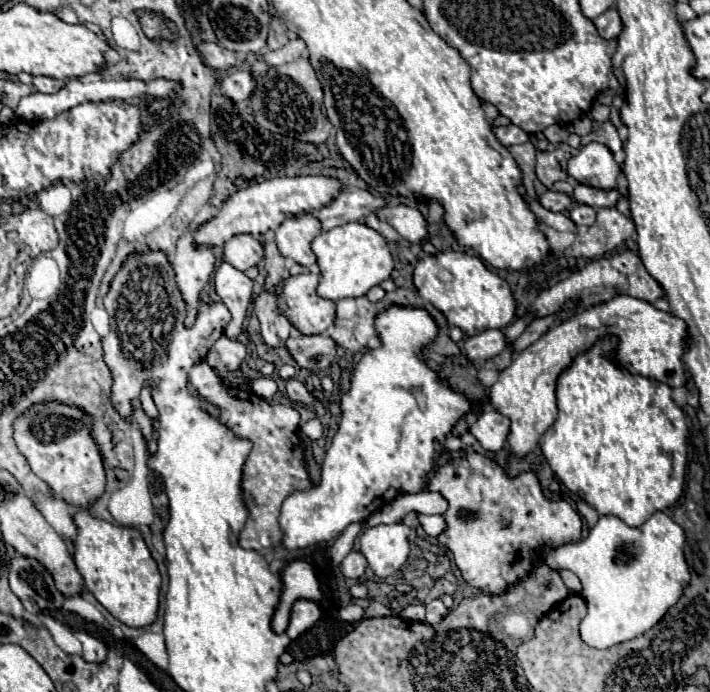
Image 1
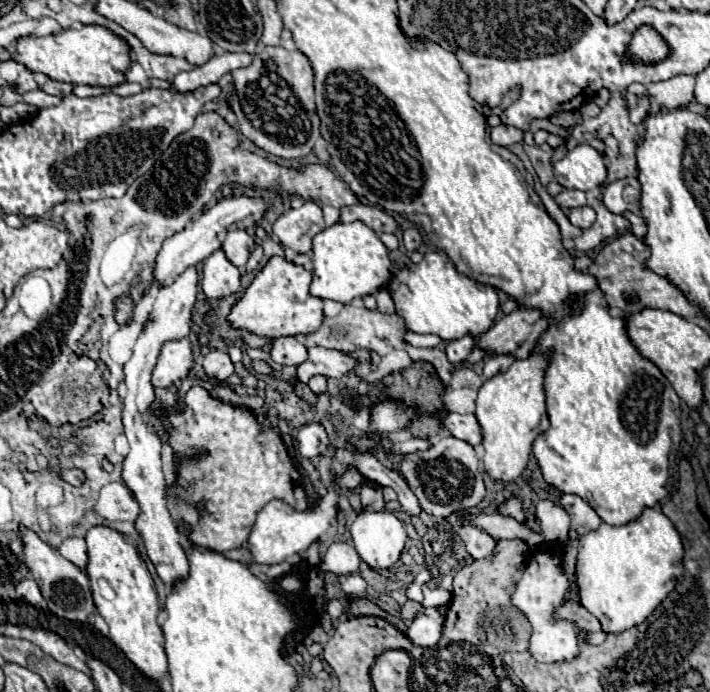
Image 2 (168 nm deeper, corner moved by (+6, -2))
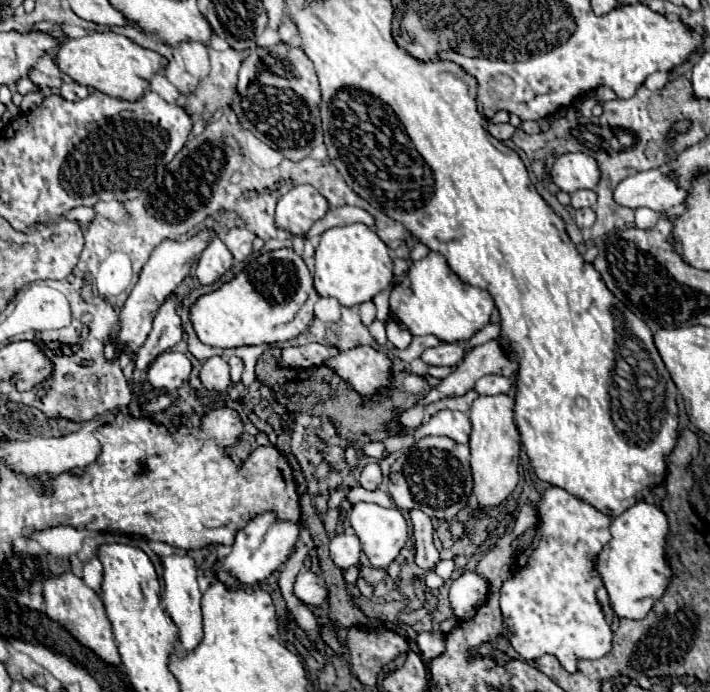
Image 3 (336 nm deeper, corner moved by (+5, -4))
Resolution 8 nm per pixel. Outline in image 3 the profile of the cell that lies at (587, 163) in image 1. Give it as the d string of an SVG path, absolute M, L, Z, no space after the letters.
M567 152L559 156L551 166L551 180L567 194L573 194L581 188L593 190L599 178L601 178L601 172L595 158L583 152L577 152L577 154Z

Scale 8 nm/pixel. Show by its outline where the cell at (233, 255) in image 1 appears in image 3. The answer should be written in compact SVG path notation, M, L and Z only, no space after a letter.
M231 228L225 234L225 244L231 250L231 254L235 256L235 260L245 260L251 254L251 244L255 240L255 232L247 230L247 228Z

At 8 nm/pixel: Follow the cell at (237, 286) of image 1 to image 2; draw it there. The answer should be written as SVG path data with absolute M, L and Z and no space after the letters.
M222 250L204 260L202 290L208 300L220 300L240 292L240 270L228 262Z

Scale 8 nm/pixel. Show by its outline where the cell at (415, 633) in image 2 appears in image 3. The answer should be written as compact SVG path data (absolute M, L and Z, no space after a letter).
M421 632L415 638L415 642L419 646L419 652L423 654L423 660L427 660L427 662L441 656L445 650L445 642L443 642L441 632Z

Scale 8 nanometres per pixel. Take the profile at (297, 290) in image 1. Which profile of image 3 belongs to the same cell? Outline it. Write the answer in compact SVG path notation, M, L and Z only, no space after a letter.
M279 248L255 256L229 282L223 282L217 290L199 296L189 310L189 320L199 340L207 346L237 348L237 346L253 346L253 344L275 344L275 342L297 338L311 324L313 306L317 298L319 294L313 288L313 276L305 266L303 258L293 248Z

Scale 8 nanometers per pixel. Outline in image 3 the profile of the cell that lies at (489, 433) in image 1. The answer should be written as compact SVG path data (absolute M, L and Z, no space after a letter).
M439 410L427 424L415 432L415 440L423 436L447 436L459 444L467 444L471 434L469 416L457 410Z

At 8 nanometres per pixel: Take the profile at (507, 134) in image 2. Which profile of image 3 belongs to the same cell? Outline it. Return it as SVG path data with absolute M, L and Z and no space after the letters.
M489 122L489 134L497 140L509 140L513 136L515 128L511 124L493 124Z

